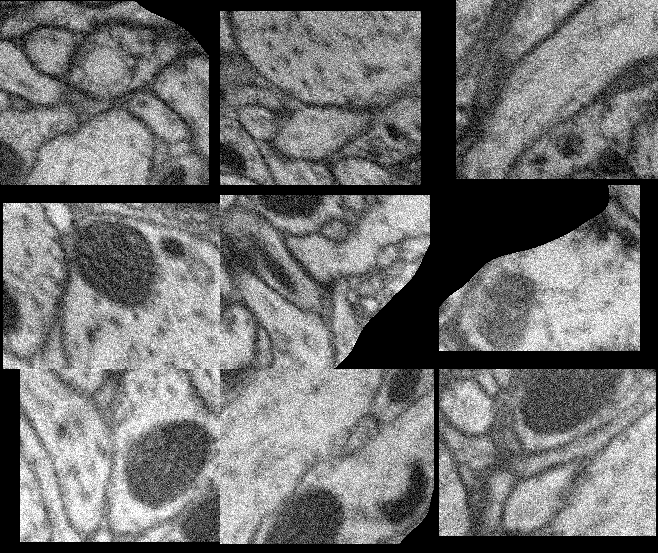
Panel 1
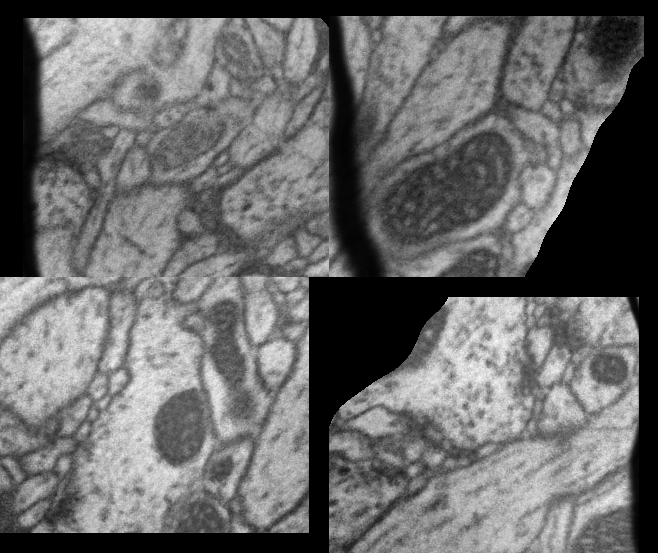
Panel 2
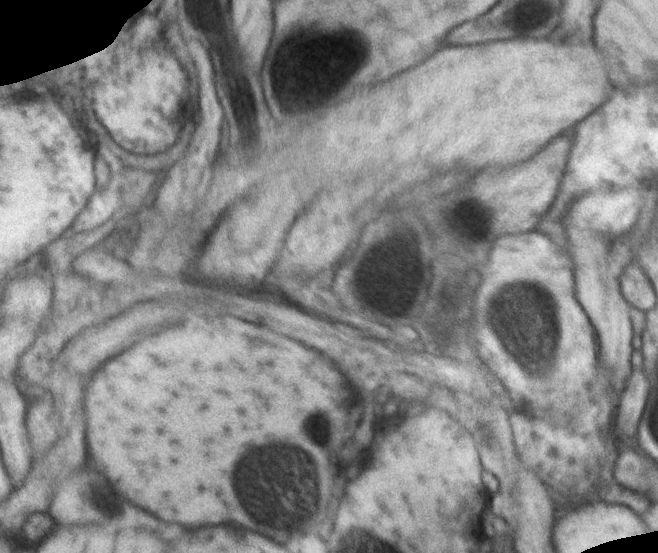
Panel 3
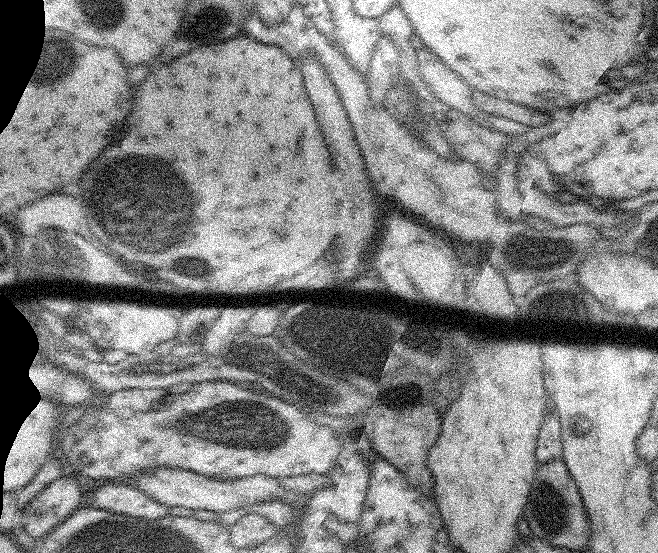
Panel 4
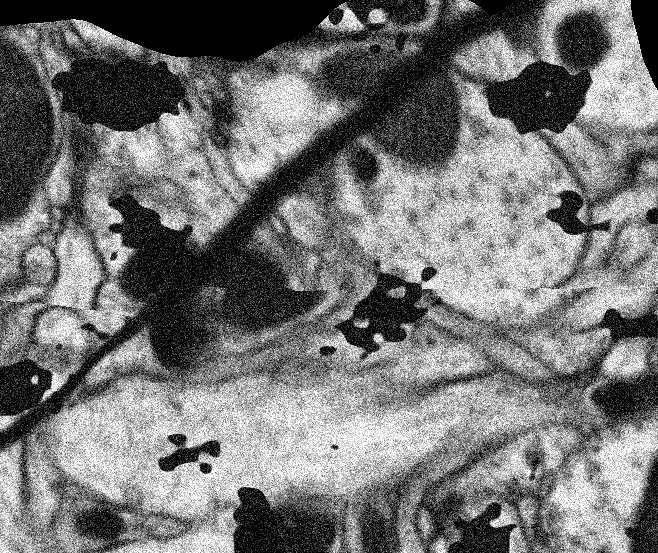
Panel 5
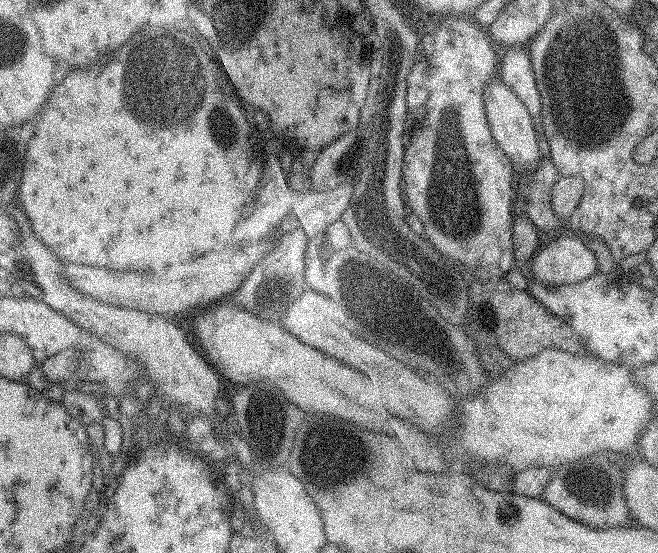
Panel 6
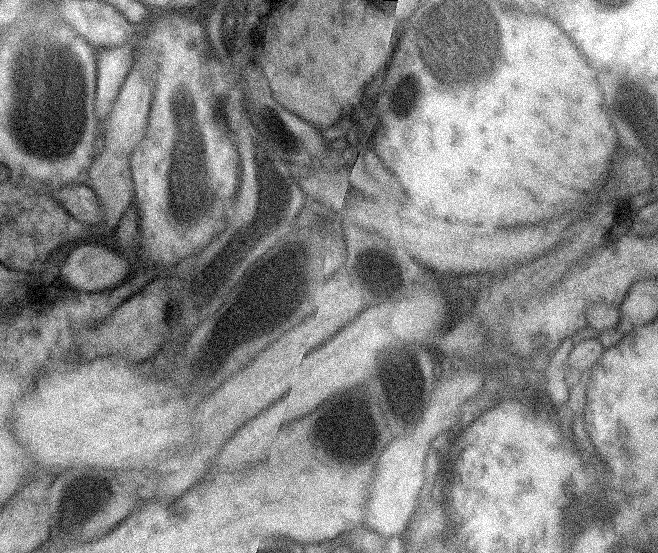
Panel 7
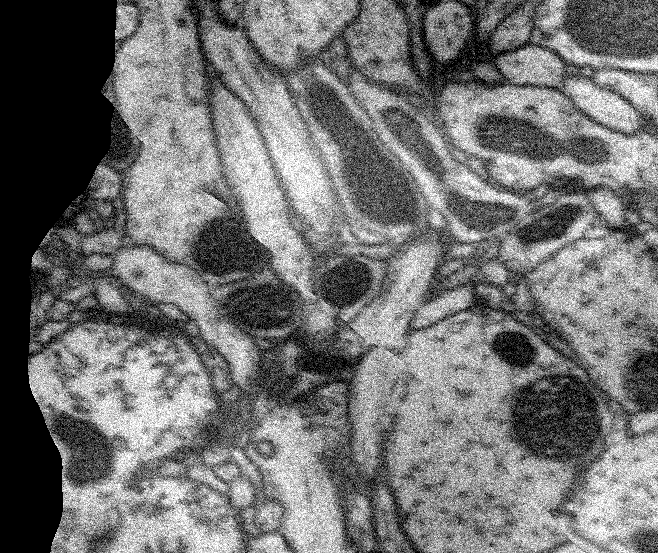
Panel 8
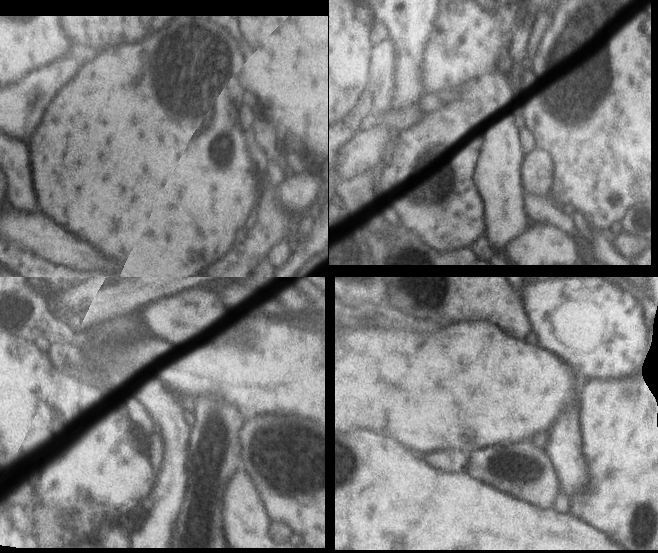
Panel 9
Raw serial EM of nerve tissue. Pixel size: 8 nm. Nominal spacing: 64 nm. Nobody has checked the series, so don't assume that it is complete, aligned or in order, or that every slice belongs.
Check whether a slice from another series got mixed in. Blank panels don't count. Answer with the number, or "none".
2

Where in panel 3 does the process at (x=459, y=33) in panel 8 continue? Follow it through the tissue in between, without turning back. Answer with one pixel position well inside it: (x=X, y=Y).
(x=611, y=210)

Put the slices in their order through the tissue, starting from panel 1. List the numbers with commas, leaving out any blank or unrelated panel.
1, 5, 9, 3, 4, 6, 7, 8

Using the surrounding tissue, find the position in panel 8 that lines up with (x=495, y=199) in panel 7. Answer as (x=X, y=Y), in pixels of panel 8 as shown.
(x=413, y=440)

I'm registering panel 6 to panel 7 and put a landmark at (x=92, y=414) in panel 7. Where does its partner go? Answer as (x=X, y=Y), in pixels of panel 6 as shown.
(x=581, y=406)

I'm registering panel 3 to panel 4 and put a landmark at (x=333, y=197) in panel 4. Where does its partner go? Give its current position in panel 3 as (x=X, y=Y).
(x=205, y=326)

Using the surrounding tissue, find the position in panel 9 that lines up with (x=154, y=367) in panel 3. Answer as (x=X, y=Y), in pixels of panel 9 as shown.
(x=114, y=218)

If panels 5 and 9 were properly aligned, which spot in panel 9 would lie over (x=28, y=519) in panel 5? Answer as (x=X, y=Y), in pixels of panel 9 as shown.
(x=577, y=468)

